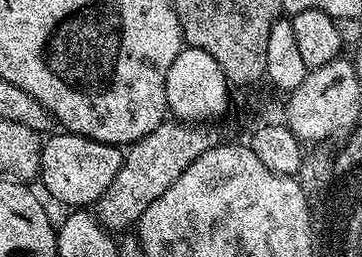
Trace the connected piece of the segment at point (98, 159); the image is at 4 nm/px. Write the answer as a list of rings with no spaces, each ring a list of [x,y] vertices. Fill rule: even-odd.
[[[60,131],[58,135],[52,135],[50,137],[52,140],[48,139],[43,145],[41,166],[37,177],[38,183],[43,183],[44,190],[57,203],[68,204],[68,209],[86,209],[88,206],[94,205],[95,201],[101,198],[101,194],[105,194],[105,190],[109,190],[109,182],[113,182],[113,178],[117,178],[117,170],[121,170],[121,162],[125,155],[124,149],[114,144],[90,140],[84,136],[74,136],[72,132]]]

